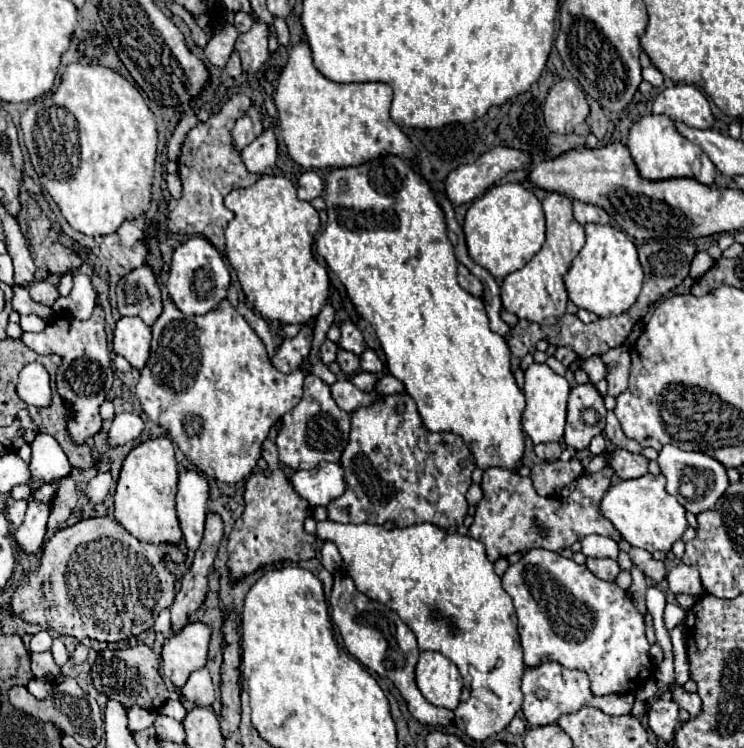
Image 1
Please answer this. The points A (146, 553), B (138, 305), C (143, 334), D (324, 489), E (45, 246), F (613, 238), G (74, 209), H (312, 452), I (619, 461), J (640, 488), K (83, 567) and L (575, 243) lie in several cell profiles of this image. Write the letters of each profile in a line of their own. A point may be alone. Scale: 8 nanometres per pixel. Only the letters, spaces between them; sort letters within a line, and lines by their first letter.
A K
B
C
D
E
F
G
H
I
J
L

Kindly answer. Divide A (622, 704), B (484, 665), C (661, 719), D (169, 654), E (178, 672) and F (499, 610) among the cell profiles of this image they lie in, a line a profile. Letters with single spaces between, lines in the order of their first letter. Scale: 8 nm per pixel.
A
B F
C
D E

